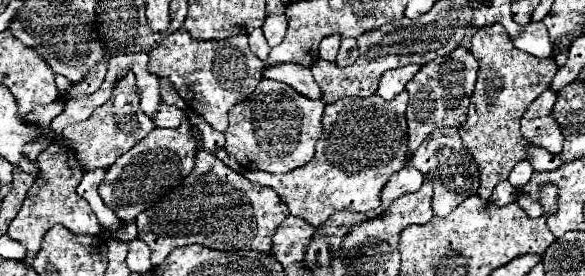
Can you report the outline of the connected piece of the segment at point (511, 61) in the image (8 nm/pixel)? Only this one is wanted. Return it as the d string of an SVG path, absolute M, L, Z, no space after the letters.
M498 23L492 27L482 27L474 33L472 55L478 59L478 83L472 95L472 105L468 107L468 121L458 129L468 153L474 157L480 169L480 189L478 197L490 199L498 181L508 179L512 167L518 161L528 159L524 151L524 137L520 135L520 119L526 107L540 97L542 91L550 89L550 83L558 71L552 57L540 59L526 51L520 51L508 39L508 33Z

